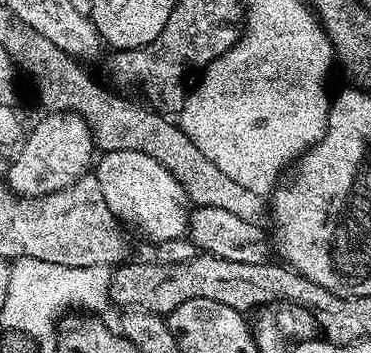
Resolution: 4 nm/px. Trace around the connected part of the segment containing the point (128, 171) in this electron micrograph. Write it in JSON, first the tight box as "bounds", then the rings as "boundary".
{"bounds":[95,151,189,244],"boundary":[[[107,151],[96,160],[95,174],[103,192],[103,201],[118,222],[152,244],[182,238],[189,226],[185,190],[147,153]]]}

